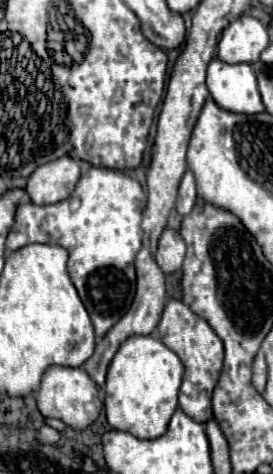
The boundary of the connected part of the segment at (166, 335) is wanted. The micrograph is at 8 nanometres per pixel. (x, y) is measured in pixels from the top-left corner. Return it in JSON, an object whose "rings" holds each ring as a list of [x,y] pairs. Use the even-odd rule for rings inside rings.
{"rings":[[[176,298],[168,300],[162,320],[158,324],[158,332],[160,332],[160,340],[172,352],[176,352],[184,364],[184,380],[178,396],[180,410],[188,414],[192,420],[206,424],[212,418],[212,392],[222,374],[222,360],[224,360],[222,340],[204,318],[194,314],[188,304]]]}

